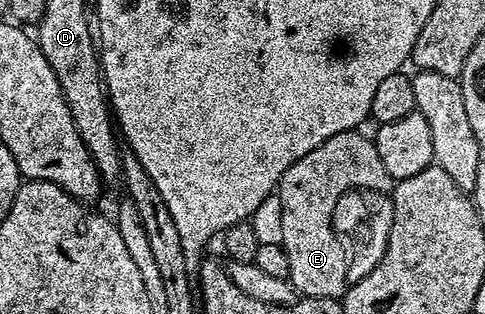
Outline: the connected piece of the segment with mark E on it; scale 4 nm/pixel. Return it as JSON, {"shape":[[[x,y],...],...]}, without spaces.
{"shape":[[[338,133],[321,147],[309,151],[309,155],[301,155],[285,175],[281,175],[277,186],[279,197],[279,233],[285,255],[289,259],[289,280],[296,294],[303,297],[333,297],[342,298],[349,284],[347,280],[347,251],[342,241],[335,236],[333,227],[333,211],[341,199],[351,189],[377,189],[387,191],[393,182],[389,171],[381,164],[381,155],[377,155],[375,142],[350,133]]]}

